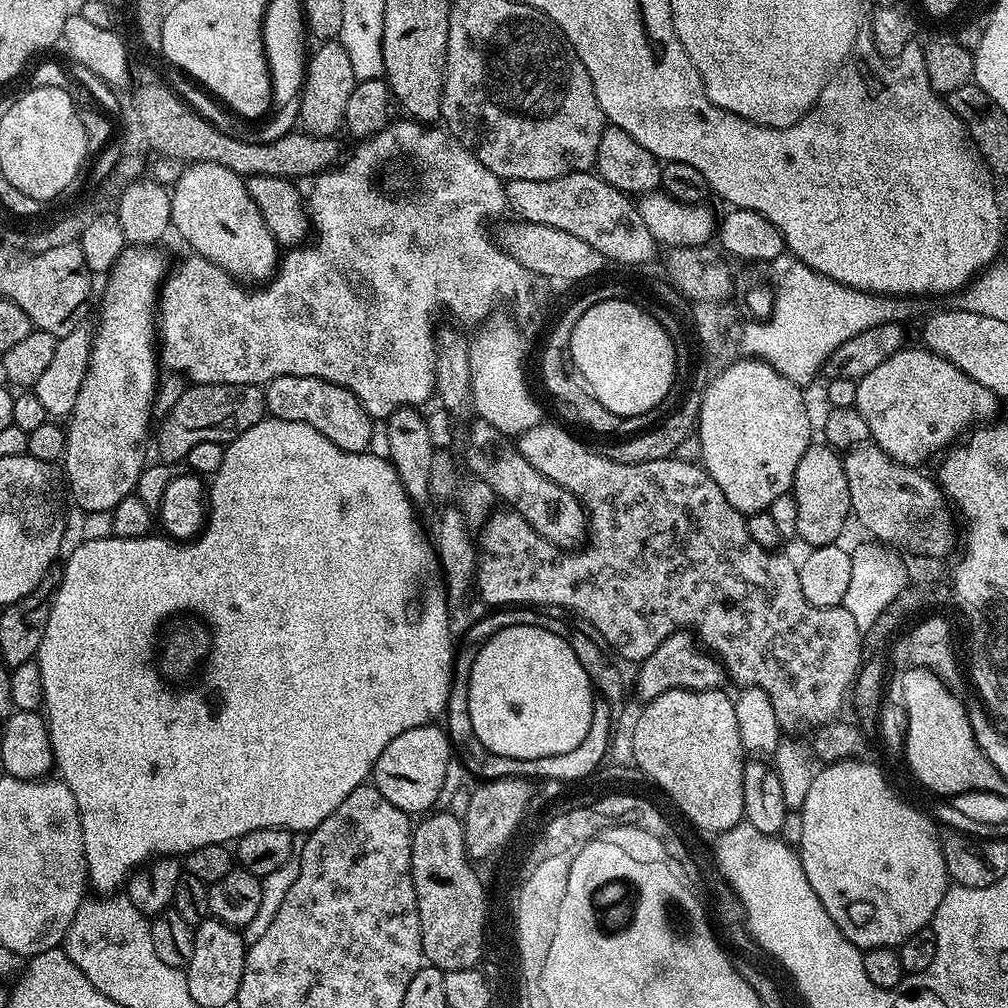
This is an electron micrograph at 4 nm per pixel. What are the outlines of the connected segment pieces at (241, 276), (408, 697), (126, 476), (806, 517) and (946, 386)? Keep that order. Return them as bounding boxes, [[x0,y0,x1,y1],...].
[[170,162,278,286],[34,418,454,892],[62,246,164,513],[790,442,852,549],[854,346,998,466]]

